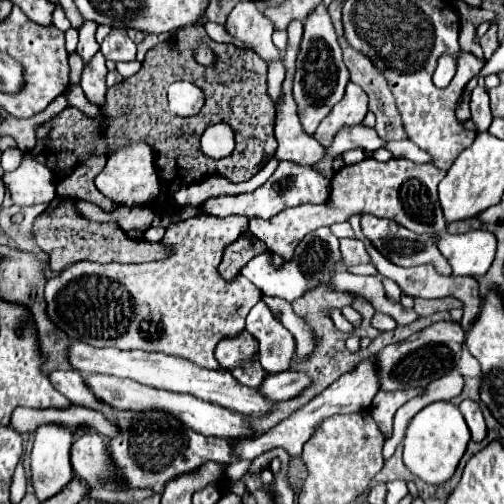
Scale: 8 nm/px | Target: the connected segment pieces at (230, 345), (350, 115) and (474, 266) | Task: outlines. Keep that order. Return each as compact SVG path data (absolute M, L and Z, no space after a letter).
M247 331L235 339L225 339L217 345L217 361L221 367L247 387L257 387L267 375L259 363L251 363L253 353L257 351L257 341Z
M349 83L345 89L345 97L331 109L331 113L321 121L321 125L315 131L315 139L325 147L331 143L333 135L343 125L357 125L363 121L367 113L367 97L363 89L355 83Z
M477 229L477 231L469 231L465 235L443 235L439 239L439 251L445 255L445 259L449 261L453 273L451 275L471 275L471 277L483 277L487 273L487 269L493 263L495 257L495 233L489 229Z

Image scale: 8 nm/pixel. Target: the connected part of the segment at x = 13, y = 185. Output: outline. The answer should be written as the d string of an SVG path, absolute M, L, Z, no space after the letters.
M29 155L15 171L3 173L3 183L9 189L13 205L47 205L55 199L55 175L45 165L37 163Z

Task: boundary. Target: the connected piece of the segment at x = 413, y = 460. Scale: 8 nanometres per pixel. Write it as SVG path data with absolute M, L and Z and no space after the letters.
M431 403L429 407L421 409L407 427L403 439L403 463L421 481L431 485L443 483L455 473L469 439L471 435L459 407L453 403Z

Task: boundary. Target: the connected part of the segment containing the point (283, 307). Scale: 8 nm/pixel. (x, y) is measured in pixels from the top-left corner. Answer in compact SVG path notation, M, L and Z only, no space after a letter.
M265 297L263 301L271 307L273 313L279 315L281 325L287 327L287 329L293 333L293 337L295 337L295 341L297 341L297 353L299 353L299 355L309 355L309 353L313 351L313 337L315 337L315 335L313 335L313 331L309 329L309 325L293 313L291 303L287 303L287 301L279 299L279 297Z

